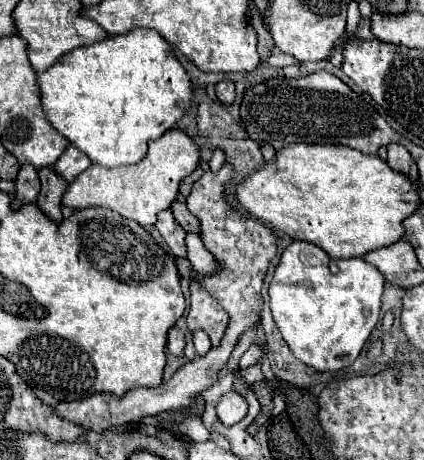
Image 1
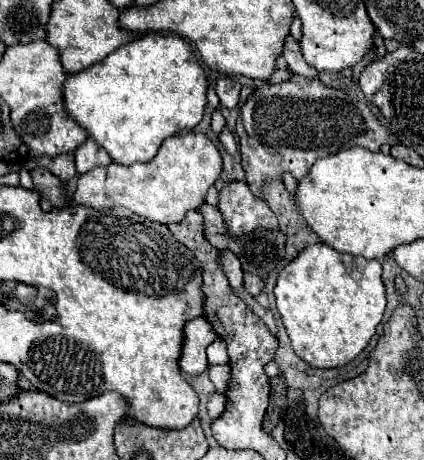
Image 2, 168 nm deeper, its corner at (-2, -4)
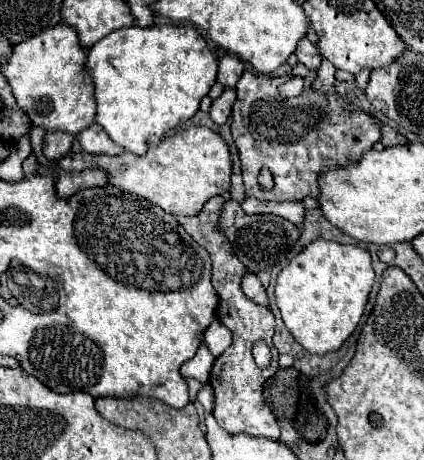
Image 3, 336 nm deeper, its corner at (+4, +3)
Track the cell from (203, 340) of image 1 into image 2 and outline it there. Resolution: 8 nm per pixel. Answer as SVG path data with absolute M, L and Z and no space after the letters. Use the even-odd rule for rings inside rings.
M216 338L216 340L208 346L208 362L210 362L210 364L228 364L228 352L226 352L224 340Z

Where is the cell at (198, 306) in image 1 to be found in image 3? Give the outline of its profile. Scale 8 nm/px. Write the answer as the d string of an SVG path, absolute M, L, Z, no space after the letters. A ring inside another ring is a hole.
M212 197L198 215L192 217L176 217L176 221L198 241L212 259L212 285L218 293L218 309L216 309L216 319L230 329L232 333L232 345L214 361L214 367L210 371L210 385L214 387L214 411L212 415L216 417L218 425L226 429L228 433L248 433L254 437L268 437L278 441L280 439L280 429L276 423L274 413L264 405L262 397L262 385L268 377L272 377L278 371L278 351L272 347L272 335L274 335L274 315L268 307L262 307L248 299L242 289L240 289L240 279L246 273L246 267L238 261L238 257L232 253L232 245L222 237L218 231L218 209L222 207L222 197ZM264 341L272 349L272 361L268 367L258 367L254 357L252 357L252 347Z

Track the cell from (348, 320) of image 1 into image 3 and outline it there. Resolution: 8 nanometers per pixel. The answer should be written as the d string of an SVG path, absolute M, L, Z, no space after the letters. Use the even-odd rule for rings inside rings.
M336 241L308 243L276 279L276 303L292 337L312 355L338 351L356 331L374 285L368 249Z

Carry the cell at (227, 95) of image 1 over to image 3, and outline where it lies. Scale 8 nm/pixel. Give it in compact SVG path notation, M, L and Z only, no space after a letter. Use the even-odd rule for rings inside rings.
M222 57L218 61L218 77L216 77L216 81L224 89L228 89L228 87L234 87L238 83L242 73L244 73L244 65L240 63L240 59L236 59L236 57Z

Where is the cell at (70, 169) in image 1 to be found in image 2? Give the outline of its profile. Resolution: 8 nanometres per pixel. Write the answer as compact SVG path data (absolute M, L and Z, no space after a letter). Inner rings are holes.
M88 138L82 146L78 146L74 156L76 156L76 168L80 174L84 174L96 166L108 166L112 162L112 158L102 148L98 148L96 140L92 140L92 138Z

